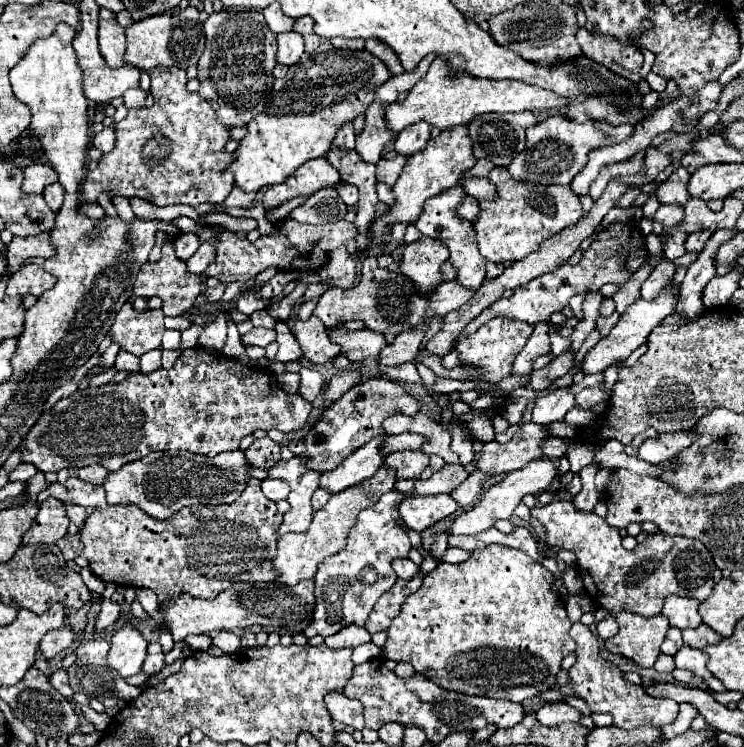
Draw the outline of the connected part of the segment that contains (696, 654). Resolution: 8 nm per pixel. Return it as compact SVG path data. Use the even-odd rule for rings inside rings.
M684 645L684 647L674 655L674 661L676 661L676 667L678 667L678 669L688 669L688 671L692 671L694 675L702 677L712 691L716 691L716 693L724 693L724 691L726 691L724 685L722 685L722 681L716 679L716 677L712 677L712 673L708 673L708 669L706 669L708 655L706 655L704 651L692 649L692 647L686 647L686 645Z

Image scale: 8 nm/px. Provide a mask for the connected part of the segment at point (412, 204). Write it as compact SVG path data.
M468 125L448 127L438 137L432 137L424 151L420 151L408 159L400 179L394 185L396 203L390 207L390 211L382 219L374 221L372 239L382 237L386 233L388 225L394 225L400 221L402 223L414 223L416 217L420 217L420 213L422 213L424 201L430 197L436 197L444 189L456 185L460 175L470 171L472 165L476 165L476 157L474 157L474 149L472 149L472 139L468 135Z

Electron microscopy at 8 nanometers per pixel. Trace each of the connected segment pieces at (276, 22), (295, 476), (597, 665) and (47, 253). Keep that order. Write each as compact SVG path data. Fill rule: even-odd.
M276 3L268 5L268 7L262 11L262 15L266 17L266 23L268 23L268 27L270 27L274 33L292 31L292 27L294 27L294 19L288 17L288 15L284 15L282 9L280 9L280 5L276 5Z
M294 457L290 461L280 461L274 467L270 467L268 475L270 478L284 479L290 485L290 495L288 495L290 511L284 515L278 533L284 535L284 533L306 531L314 515L310 499L318 489L320 473L304 467L302 459Z
M580 621L572 625L570 637L576 641L576 655L578 661L570 669L570 685L578 697L582 697L594 713L610 713L614 717L616 727L632 729L632 727L644 727L644 725L656 725L662 727L666 723L672 723L678 715L678 703L668 701L668 699L656 699L648 697L640 685L628 683L622 675L620 669L610 665L598 655L598 639L590 631L590 627L582 625Z
M40 233L32 237L14 237L8 245L8 265L6 270L15 272L26 259L42 257L50 259L56 255L54 245L50 245L50 233Z

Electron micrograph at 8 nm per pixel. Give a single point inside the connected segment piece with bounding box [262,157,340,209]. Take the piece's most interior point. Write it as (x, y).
(313, 175)

